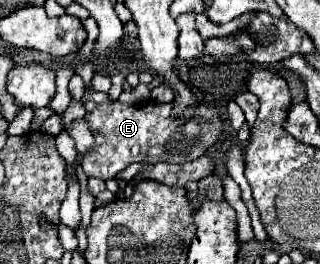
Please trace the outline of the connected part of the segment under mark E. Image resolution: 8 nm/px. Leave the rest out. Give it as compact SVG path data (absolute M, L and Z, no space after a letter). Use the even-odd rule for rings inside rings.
M114 102L110 106L100 104L88 112L86 120L90 122L90 128L96 136L96 146L82 160L84 174L100 180L110 180L134 162L184 164L202 156L218 138L222 138L224 128L218 110L200 104L196 110L188 110L184 116L174 118L170 108L172 104L156 102L144 102L136 106Z

